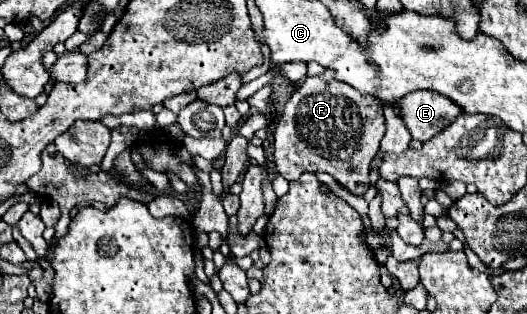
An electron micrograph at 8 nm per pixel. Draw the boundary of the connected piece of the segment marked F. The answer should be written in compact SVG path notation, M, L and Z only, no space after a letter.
M327 68L323 74L307 78L287 100L275 130L275 166L285 180L297 180L303 172L329 172L351 194L363 196L369 188L369 164L383 134L381 100L335 80L335 74Z

